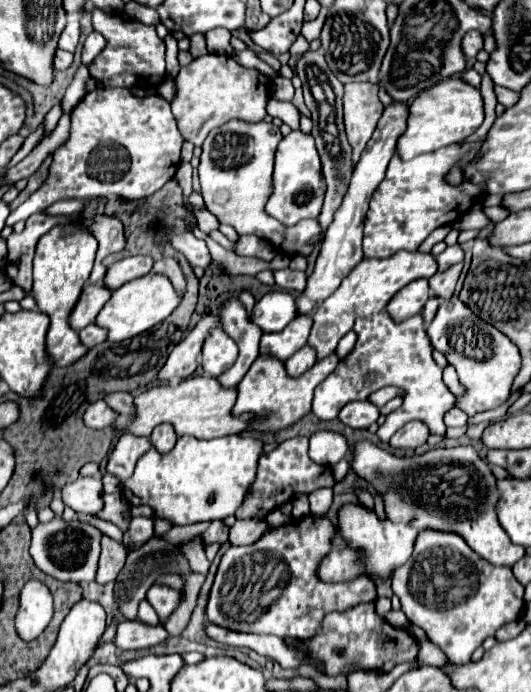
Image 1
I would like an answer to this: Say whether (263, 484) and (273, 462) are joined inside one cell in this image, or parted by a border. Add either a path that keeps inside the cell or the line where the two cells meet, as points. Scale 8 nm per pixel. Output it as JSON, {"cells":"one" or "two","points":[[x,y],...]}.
{"cells":"one","points":[[272,488],[277,477]]}

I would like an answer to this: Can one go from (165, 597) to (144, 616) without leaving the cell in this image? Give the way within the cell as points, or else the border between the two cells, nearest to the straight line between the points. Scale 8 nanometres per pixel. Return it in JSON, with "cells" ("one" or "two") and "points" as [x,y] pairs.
{"cells":"two","points":[[145,597],[153,605],[153,608],[155,608],[155,612],[157,612],[157,614],[159,615],[160,623]]}

